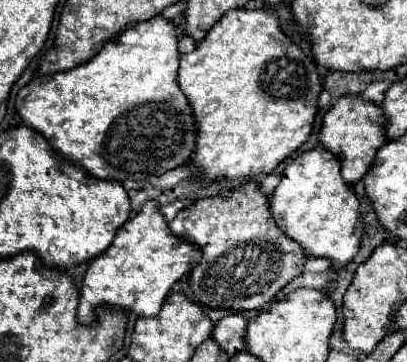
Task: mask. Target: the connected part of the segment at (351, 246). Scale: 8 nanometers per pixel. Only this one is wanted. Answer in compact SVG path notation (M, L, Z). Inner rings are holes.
M313 148L293 158L271 194L269 208L277 226L303 248L307 258L327 258L333 270L345 268L355 258L363 230L359 200L341 178L339 160L329 150Z

